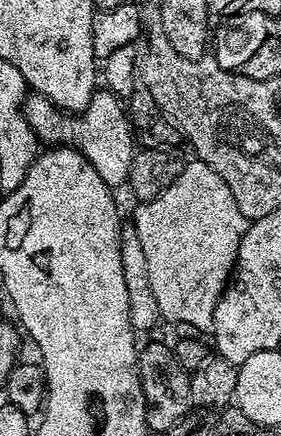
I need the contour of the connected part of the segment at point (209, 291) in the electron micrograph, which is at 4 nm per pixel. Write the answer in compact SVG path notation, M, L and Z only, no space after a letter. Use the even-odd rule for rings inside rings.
M192 159L185 164L177 177L159 195L137 204L132 225L136 229L125 228L122 233L122 267L126 275L126 291L130 295L130 323L137 334L144 335L160 321L160 313L168 321L189 325L189 330L211 330L214 323L214 307L223 295L232 276L238 247L242 235L248 229L249 218L238 211L230 187L206 162Z

